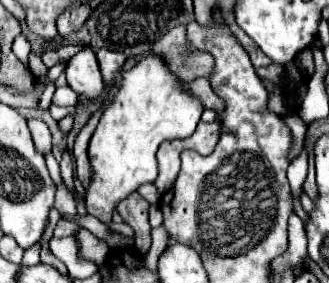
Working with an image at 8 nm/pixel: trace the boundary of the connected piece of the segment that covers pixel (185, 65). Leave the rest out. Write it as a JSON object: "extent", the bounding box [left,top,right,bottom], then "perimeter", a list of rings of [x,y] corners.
{"extent":[150,25,214,83],"perimeter":[[[184,25],[168,31],[164,35],[164,39],[158,41],[156,47],[152,47],[150,53],[164,57],[168,61],[170,69],[176,75],[180,75],[180,79],[184,82],[190,83],[198,76],[210,79],[210,75],[212,75],[212,67],[214,67],[212,55],[204,53],[204,51],[200,51],[200,53],[188,51]]]}

